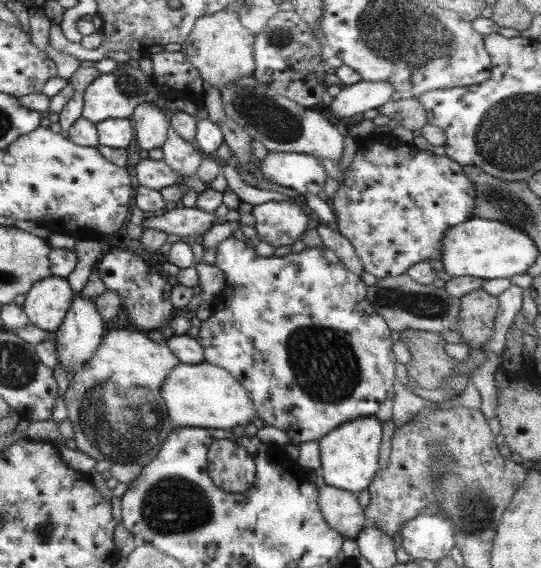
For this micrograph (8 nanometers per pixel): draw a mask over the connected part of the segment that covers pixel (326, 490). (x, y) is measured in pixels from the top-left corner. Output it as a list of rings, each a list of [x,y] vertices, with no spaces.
[[[325,483],[317,488],[317,505],[320,507],[321,513],[324,515],[327,524],[334,530],[337,530],[337,533],[344,534],[345,539],[355,540],[358,533],[364,529],[363,509],[359,507],[357,499],[351,495],[349,490],[337,489]]]

